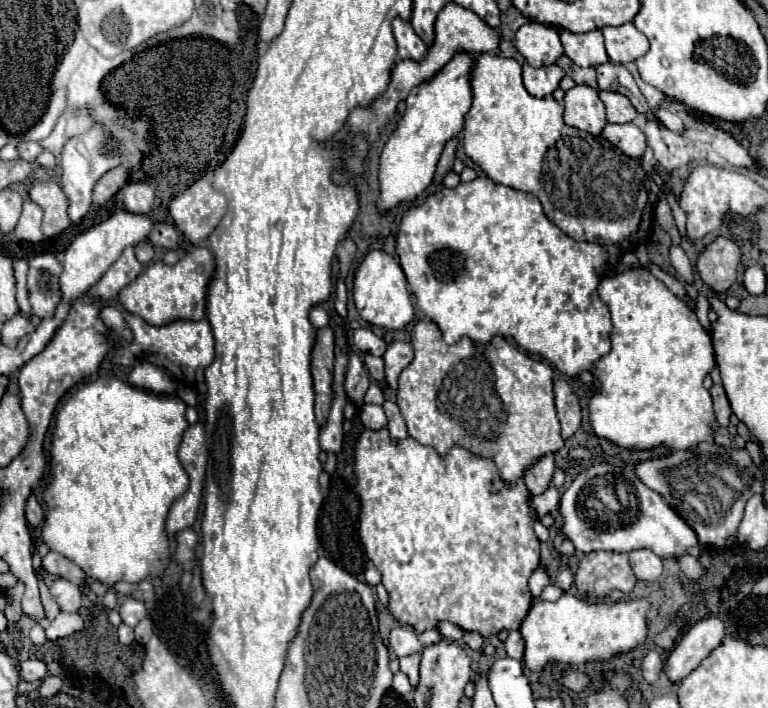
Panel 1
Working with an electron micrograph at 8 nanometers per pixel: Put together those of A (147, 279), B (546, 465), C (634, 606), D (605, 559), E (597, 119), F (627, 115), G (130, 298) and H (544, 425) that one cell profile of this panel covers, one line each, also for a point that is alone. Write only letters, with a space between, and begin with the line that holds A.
A G
B
C
D
E
F
H

